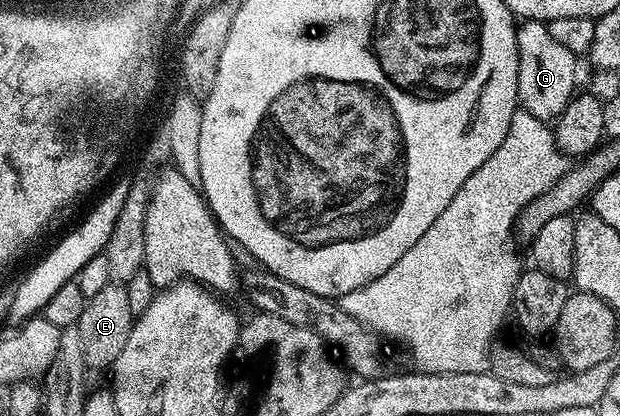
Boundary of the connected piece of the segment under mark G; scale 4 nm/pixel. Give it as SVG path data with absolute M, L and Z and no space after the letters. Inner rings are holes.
M521 21L516 27L518 44L518 96L519 109L538 116L543 122L551 123L559 118L566 104L577 93L576 62L578 55L570 52L550 36L546 22Z

